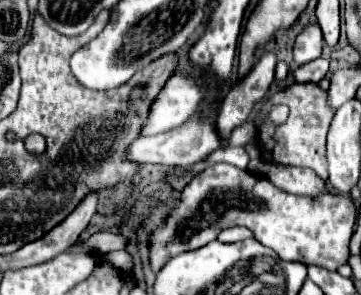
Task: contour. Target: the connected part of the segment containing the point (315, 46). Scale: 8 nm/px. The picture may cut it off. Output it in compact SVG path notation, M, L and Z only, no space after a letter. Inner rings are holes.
M310 23L302 29L302 33L296 37L294 41L294 61L296 61L296 67L308 63L308 61L314 61L320 57L322 53L322 45L324 45L324 39L322 39L322 31L316 23Z

